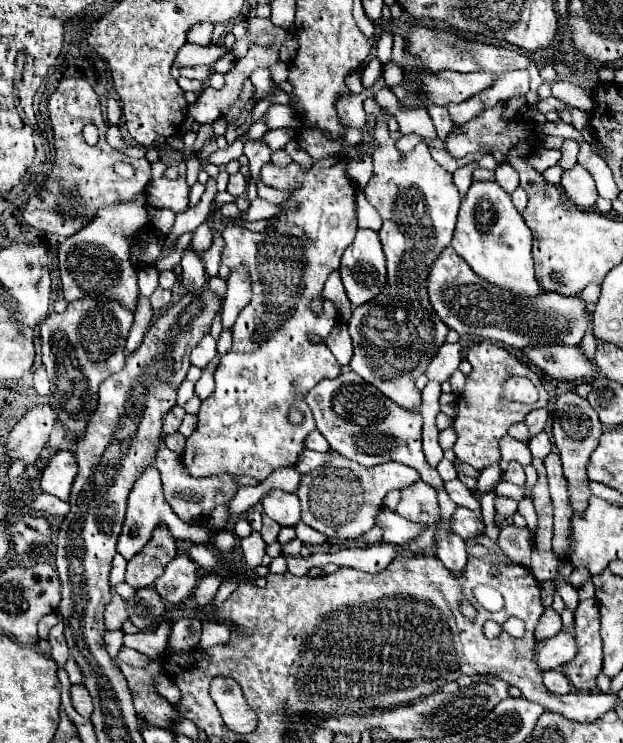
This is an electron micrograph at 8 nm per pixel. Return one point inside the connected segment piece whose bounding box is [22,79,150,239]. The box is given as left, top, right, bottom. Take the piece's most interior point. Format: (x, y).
(73, 180)

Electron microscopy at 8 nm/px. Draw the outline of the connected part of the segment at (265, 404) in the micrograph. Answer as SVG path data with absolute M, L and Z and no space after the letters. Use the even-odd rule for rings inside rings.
M346 147L338 157L326 157L314 161L312 169L304 171L300 165L292 163L290 167L275 167L269 162L262 169L262 181L280 191L292 191L292 197L286 201L290 207L282 217L276 217L274 225L262 233L248 231L244 227L228 225L222 231L224 249L222 263L230 269L246 265L252 275L252 301L240 311L234 327L232 327L232 349L220 359L220 365L214 373L216 391L212 397L202 401L198 411L198 427L192 437L186 441L186 451L182 453L182 461L192 477L210 477L218 473L230 475L250 475L258 481L264 481L278 467L294 467L298 455L304 449L304 439L310 431L316 429L310 407L298 395L306 395L318 381L326 377L338 377L340 365L334 359L332 351L326 347L324 337L338 323L338 311L332 301L322 299L324 313L316 317L310 311L310 301L322 295L324 283L332 271L340 267L340 257L344 249L354 239L358 229L356 225L356 189L346 177L346 163L356 157L356 147ZM318 331L322 343L308 343L308 333ZM296 407L304 413L302 425L292 425L288 421L288 411Z

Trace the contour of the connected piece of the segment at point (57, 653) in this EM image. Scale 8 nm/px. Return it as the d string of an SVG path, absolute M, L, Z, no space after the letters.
M60 621L56 627L50 629L50 637L48 643L52 647L52 659L56 661L58 667L64 667L68 661L68 645L64 639L64 623Z

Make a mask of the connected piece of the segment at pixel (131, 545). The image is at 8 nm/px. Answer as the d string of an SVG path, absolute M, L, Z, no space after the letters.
M148 467L148 469L142 473L142 477L134 483L132 499L128 499L126 521L124 521L120 539L118 539L118 553L120 553L124 559L132 559L132 557L134 557L136 553L140 553L142 547L150 541L152 531L156 529L158 523L168 523L174 537L184 537L186 541L192 541L192 543L208 543L208 541L210 541L210 529L208 529L208 527L182 523L182 521L174 515L174 511L170 509L170 505L164 501L162 483L160 483L160 473L158 473L154 467Z

